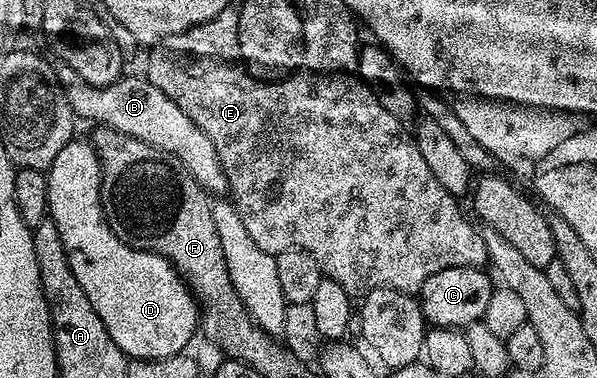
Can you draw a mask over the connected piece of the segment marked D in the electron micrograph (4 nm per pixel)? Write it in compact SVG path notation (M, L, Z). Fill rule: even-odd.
M74 140L68 142L55 156L47 171L48 218L59 228L63 248L67 252L67 264L79 280L79 288L87 292L91 308L99 312L99 320L111 332L111 340L125 353L129 360L163 360L175 356L186 349L185 346L199 330L199 307L193 293L189 291L181 275L173 269L167 259L158 254L133 250L111 228L101 207L101 161L97 159L97 149L92 141Z

